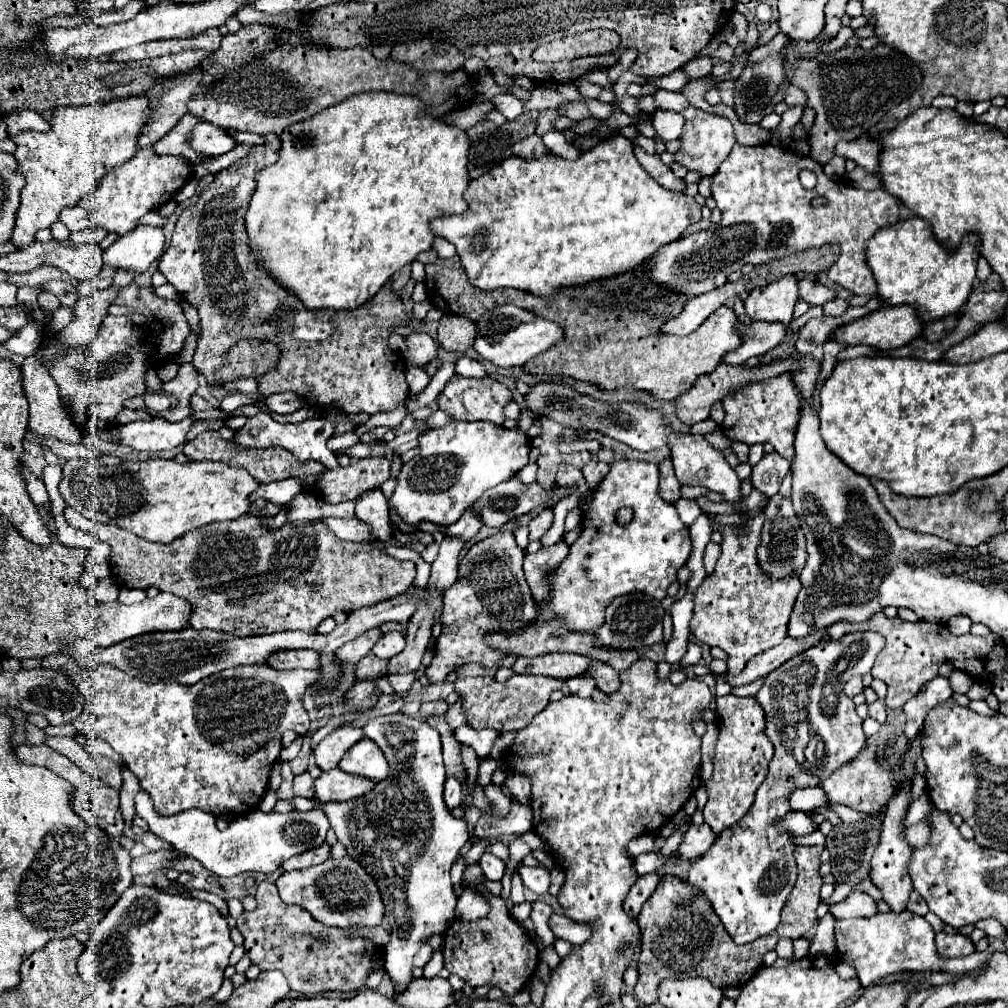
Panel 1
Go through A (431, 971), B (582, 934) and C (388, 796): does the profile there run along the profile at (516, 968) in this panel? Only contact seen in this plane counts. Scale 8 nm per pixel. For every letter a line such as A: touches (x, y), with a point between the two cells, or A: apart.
A: touches (443, 957)
B: apart
C: touches (449, 926)

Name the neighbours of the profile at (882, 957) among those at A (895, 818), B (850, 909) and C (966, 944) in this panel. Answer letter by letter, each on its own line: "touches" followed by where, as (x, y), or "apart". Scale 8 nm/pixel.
A: touches (897, 913)
B: touches (857, 916)
C: touches (947, 957)

